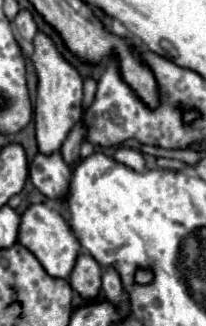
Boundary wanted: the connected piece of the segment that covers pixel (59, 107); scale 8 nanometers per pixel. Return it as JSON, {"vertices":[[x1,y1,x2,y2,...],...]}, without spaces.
{"vertices":[[38,31,34,37,34,53,30,55,36,75,38,75,38,93,36,93,36,141,38,149,42,153,54,153,54,149,60,149,66,135,74,127,74,123,82,117,82,77,80,73,62,57,62,53,56,49,54,41]]}

